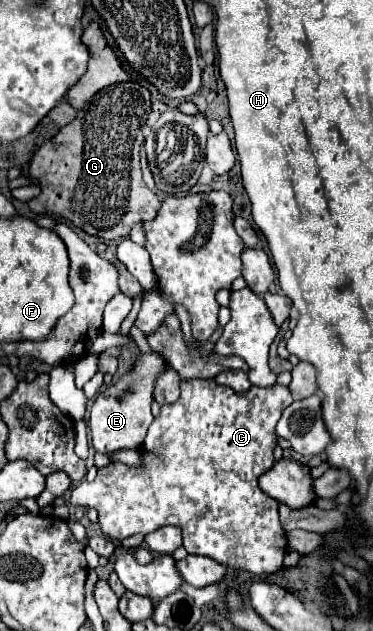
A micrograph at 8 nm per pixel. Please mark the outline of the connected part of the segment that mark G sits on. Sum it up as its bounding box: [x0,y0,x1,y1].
[28,81,160,239]

